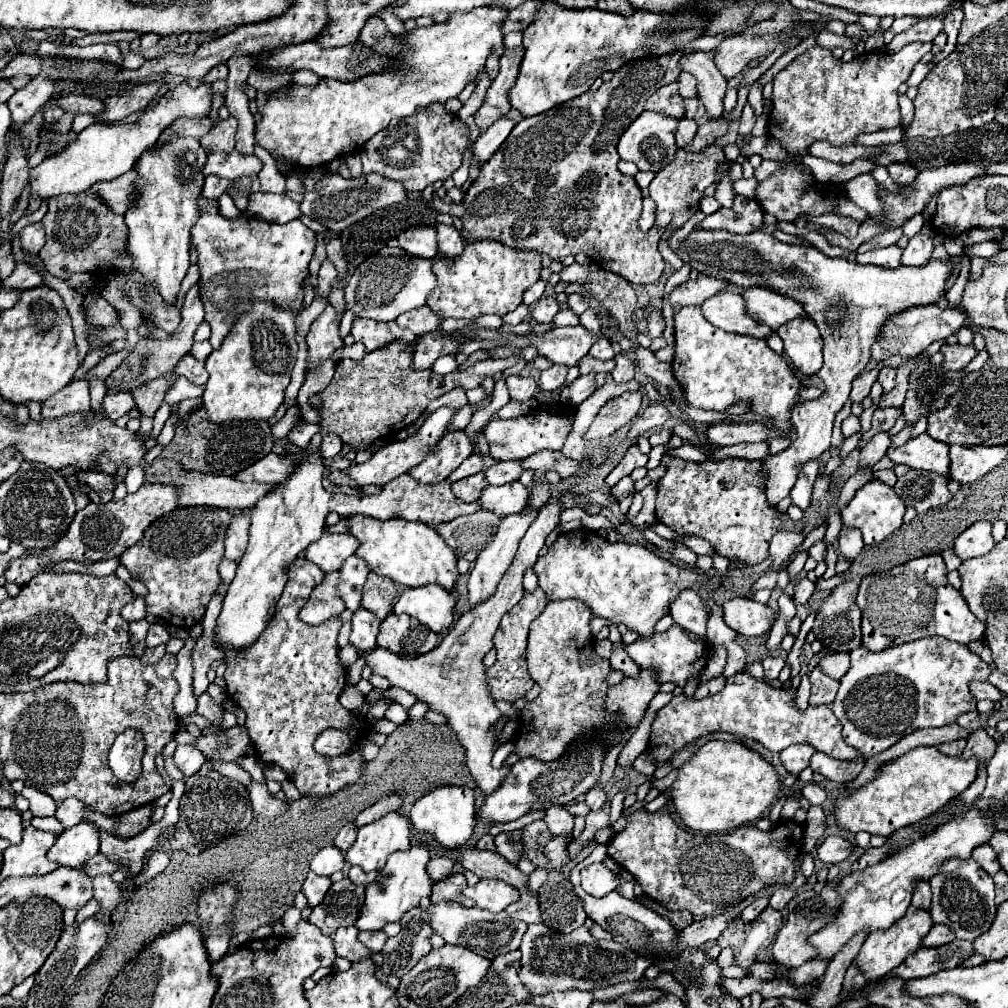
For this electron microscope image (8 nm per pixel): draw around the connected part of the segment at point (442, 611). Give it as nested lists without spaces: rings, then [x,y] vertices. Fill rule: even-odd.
[[[430,584],[420,588],[406,588],[392,606],[398,616],[406,612],[408,616],[420,620],[434,632],[444,632],[454,622],[456,600],[442,586]]]

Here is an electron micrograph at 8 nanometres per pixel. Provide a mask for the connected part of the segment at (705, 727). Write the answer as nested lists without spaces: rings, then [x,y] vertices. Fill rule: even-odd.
[[[748,672],[730,676],[722,692],[704,700],[688,700],[684,694],[672,698],[664,708],[658,710],[652,722],[648,752],[658,764],[664,764],[686,744],[694,742],[700,736],[708,736],[710,732],[740,734],[760,742],[770,752],[782,752],[790,744],[810,744],[818,752],[824,752],[838,760],[856,760],[862,756],[856,748],[850,748],[842,740],[842,726],[834,716],[830,704],[808,706],[802,712],[796,706],[796,688],[772,688],[766,682],[758,682]]]

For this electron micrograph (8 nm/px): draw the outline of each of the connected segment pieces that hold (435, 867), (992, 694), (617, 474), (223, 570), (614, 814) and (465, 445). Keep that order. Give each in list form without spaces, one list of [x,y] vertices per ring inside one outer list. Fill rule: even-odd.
[[[434,856],[434,858],[428,862],[428,876],[430,876],[434,882],[450,876],[452,870],[454,870],[454,862],[452,862],[452,858],[448,858],[448,856]]]
[[[970,682],[970,692],[974,692],[976,700],[1000,702],[1004,698],[1004,694],[998,688],[994,688],[990,682]]]
[[[634,444],[634,446],[630,446],[630,448],[628,448],[628,452],[626,452],[626,454],[624,454],[624,458],[616,464],[616,468],[608,474],[606,482],[608,482],[610,486],[614,486],[620,478],[628,476],[634,468],[638,468],[638,466],[646,466],[646,462],[648,462],[648,456],[646,456],[646,454],[642,454],[642,452],[640,452],[640,448]]]
[[[222,560],[222,564],[220,564],[220,577],[222,586],[228,586],[230,582],[232,582],[232,578],[234,578],[236,573],[236,564],[234,562],[230,562],[230,560]]]
[[[623,792],[617,793],[611,801],[610,810],[610,823],[616,822],[622,815],[623,800],[625,799],[625,794]]]
[[[448,432],[446,436],[442,436],[442,440],[436,444],[436,448],[422,460],[422,464],[414,466],[410,470],[410,474],[414,476],[414,480],[422,482],[422,484],[434,484],[434,482],[442,482],[446,480],[470,454],[474,452],[474,440],[470,436],[466,436],[464,432]]]

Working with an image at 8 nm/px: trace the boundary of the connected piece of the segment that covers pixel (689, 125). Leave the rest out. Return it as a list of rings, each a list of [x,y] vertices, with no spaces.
[[[680,118],[680,126],[676,132],[676,144],[678,148],[684,148],[690,144],[690,140],[694,140],[694,134],[698,130],[698,124],[694,120],[688,118]]]

